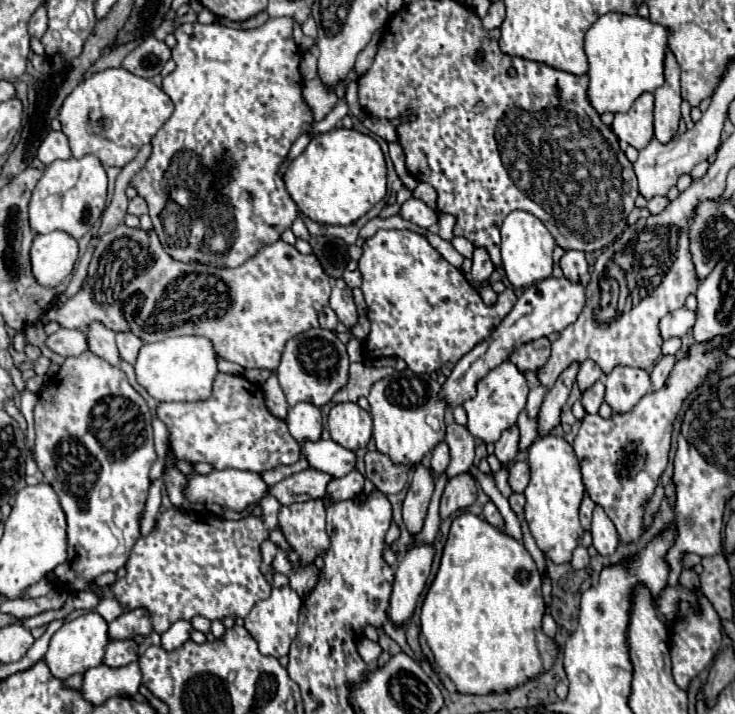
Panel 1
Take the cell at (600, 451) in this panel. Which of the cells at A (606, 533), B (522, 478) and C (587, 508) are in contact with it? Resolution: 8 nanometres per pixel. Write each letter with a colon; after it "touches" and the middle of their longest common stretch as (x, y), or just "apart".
A: touches (610, 520)
B: apart
C: touches (591, 499)

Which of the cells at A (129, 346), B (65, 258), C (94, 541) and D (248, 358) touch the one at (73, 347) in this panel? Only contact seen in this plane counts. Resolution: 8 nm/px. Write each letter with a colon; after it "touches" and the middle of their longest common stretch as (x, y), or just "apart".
A: apart
B: apart
C: touches (76, 355)
D: touches (74, 328)

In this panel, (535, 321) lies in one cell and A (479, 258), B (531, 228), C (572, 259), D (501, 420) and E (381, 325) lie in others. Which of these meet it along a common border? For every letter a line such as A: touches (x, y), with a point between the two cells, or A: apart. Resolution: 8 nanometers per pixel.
A: apart
B: touches (536, 282)
C: touches (572, 282)
D: touches (482, 378)
E: touches (490, 333)

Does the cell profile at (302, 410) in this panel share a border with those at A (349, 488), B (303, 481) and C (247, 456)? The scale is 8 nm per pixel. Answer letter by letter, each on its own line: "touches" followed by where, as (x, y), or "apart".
A: apart
B: apart
C: touches (292, 436)

